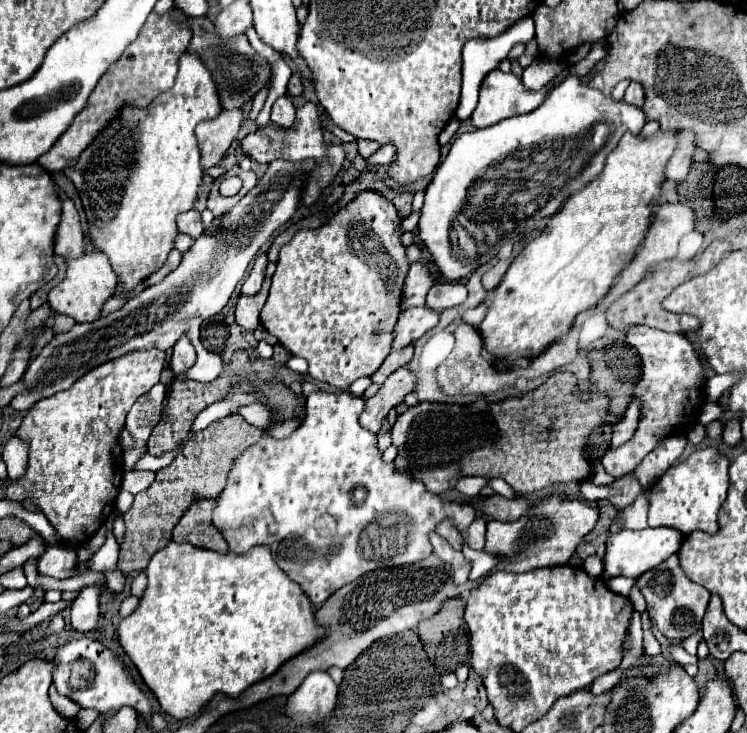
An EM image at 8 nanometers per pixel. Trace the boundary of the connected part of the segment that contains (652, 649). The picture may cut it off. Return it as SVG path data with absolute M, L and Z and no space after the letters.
M647 610L641 614L641 618L645 619L645 623L643 623L643 651L645 651L645 655L649 655L649 657L657 657L659 653L661 653L661 645L659 645L659 641L655 639L655 635L653 635L653 631L651 631L651 625L649 625L649 615Z

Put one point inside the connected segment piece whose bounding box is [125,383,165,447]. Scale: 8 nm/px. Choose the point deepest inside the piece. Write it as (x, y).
(145, 414)

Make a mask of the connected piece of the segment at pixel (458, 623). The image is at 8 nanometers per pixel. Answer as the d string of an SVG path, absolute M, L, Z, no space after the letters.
M455 597L455 599L447 601L437 615L425 619L417 627L417 633L421 637L421 643L423 643L429 659L435 663L437 671L441 671L441 673L451 673L459 665L469 663L471 649L469 649L469 631L467 631L465 619L463 619L463 609L465 609L465 601L461 597Z

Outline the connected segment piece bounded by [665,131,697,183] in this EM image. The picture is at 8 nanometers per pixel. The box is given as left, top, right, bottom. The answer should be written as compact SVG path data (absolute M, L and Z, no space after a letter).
M681 131L681 141L673 153L673 157L669 159L667 163L667 169L665 169L665 175L667 179L671 181L685 181L689 169L691 169L691 163L693 163L693 153L695 153L697 145L695 145L695 133L691 131Z

